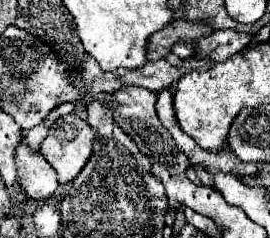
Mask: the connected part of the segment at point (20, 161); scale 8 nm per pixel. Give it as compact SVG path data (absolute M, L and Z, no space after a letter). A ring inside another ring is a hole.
M24 138L16 148L16 168L18 184L34 200L48 198L58 186L54 168L46 162L40 150L32 150Z

